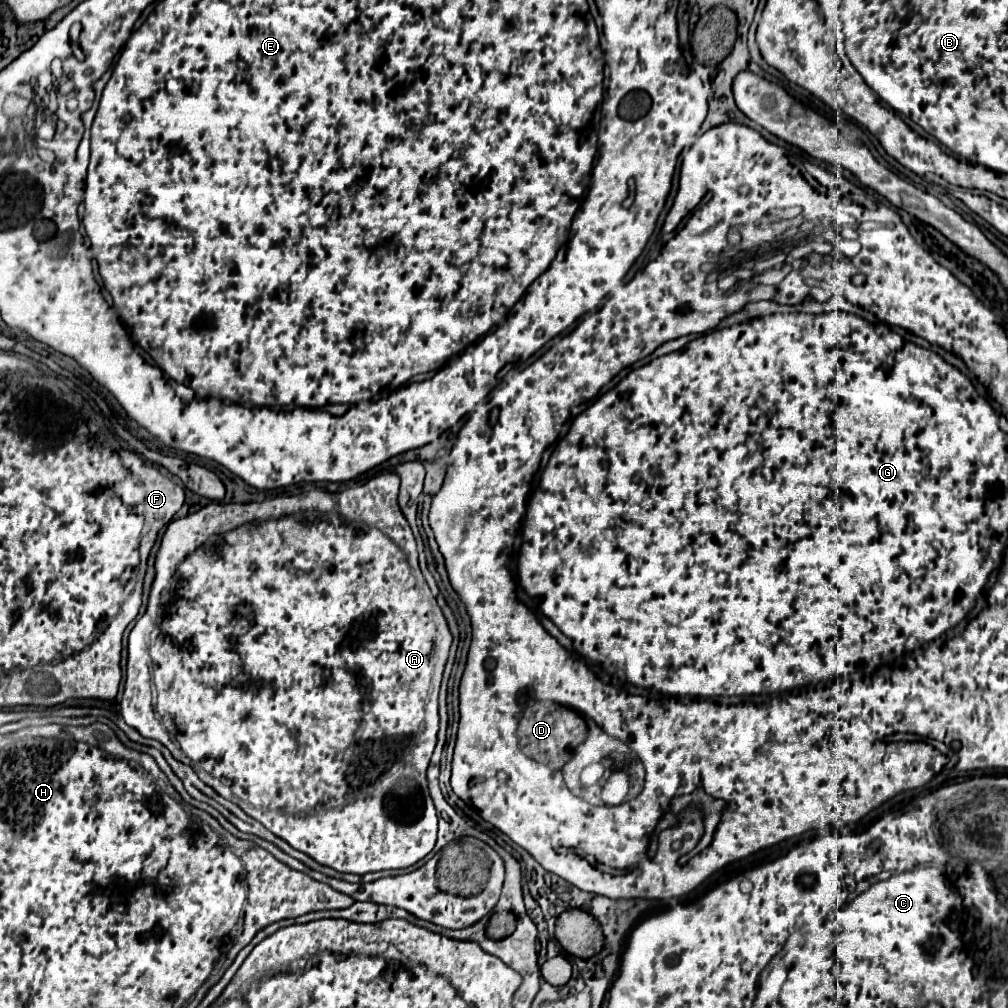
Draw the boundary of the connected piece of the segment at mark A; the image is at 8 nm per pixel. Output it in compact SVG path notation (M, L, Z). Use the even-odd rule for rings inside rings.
M382 474L364 484L341 491L340 494L311 490L296 495L282 493L282 496L267 497L261 502L250 504L212 502L186 518L170 522L156 552L154 560L156 576L150 588L146 612L138 619L128 638L126 686L120 702L120 716L126 720L128 726L136 728L146 738L160 740L176 760L182 763L188 760L188 764L196 768L200 780L212 786L220 796L238 804L248 816L262 822L270 832L286 840L292 848L308 854L318 864L330 866L338 872L352 874L368 874L360 868L384 868L384 870L408 868L422 860L434 848L438 834L438 818L428 792L426 768L430 764L437 743L440 722L438 696L444 662L448 658L448 648L452 644L452 634L419 567L416 540L398 506L398 488L400 478L396 474ZM152 680L158 690L154 706L152 706L154 698Z

